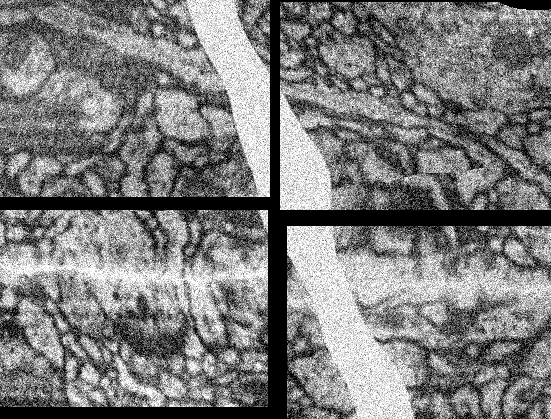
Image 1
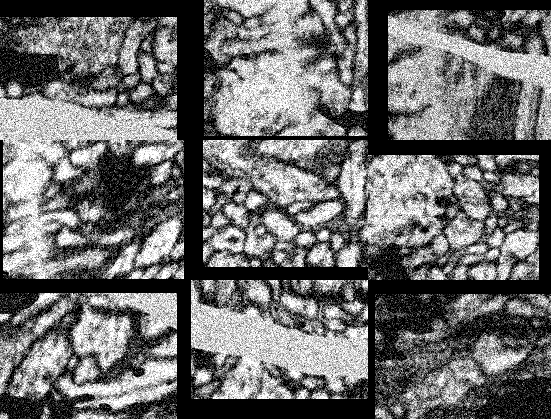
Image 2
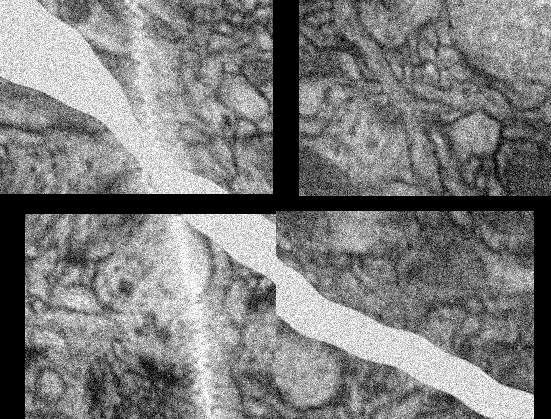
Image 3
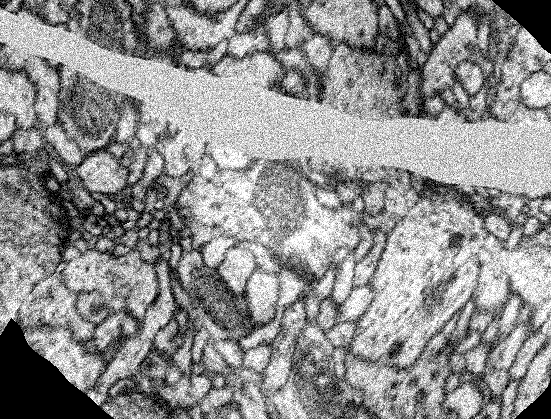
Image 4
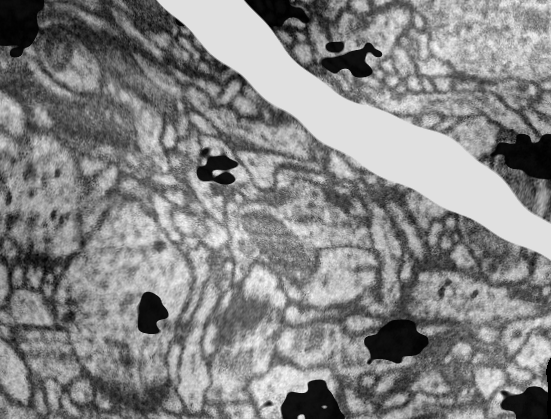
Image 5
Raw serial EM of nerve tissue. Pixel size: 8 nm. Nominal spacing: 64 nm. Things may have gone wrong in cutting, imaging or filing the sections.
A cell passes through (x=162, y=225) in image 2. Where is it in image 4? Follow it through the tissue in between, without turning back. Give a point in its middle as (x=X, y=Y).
(x=261, y=295)

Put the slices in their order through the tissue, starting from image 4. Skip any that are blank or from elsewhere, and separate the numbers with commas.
4, 3, 5, 1, 2

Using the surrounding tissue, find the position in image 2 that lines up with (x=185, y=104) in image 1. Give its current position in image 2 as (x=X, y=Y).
(x=148, y=241)

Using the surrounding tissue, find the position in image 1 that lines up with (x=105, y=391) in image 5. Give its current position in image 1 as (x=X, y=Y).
(x=127, y=336)

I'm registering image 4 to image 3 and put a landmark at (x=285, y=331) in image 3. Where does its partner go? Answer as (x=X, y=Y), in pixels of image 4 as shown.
(x=336, y=40)

